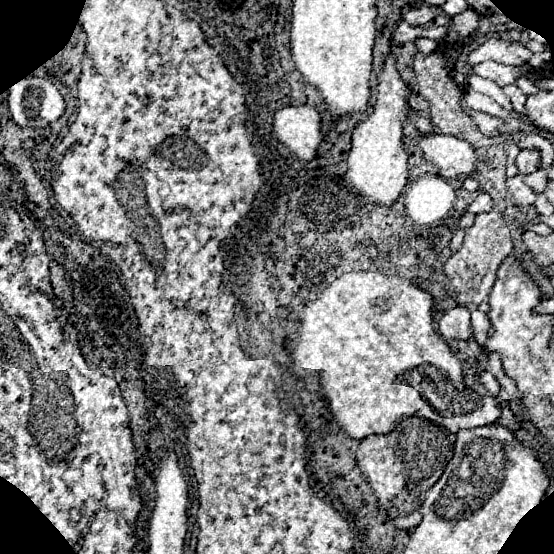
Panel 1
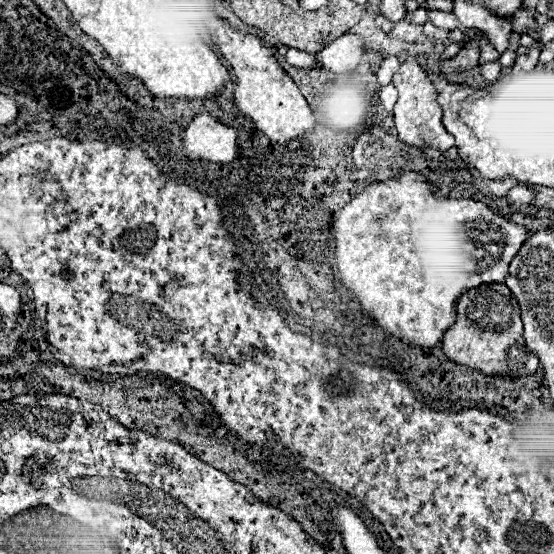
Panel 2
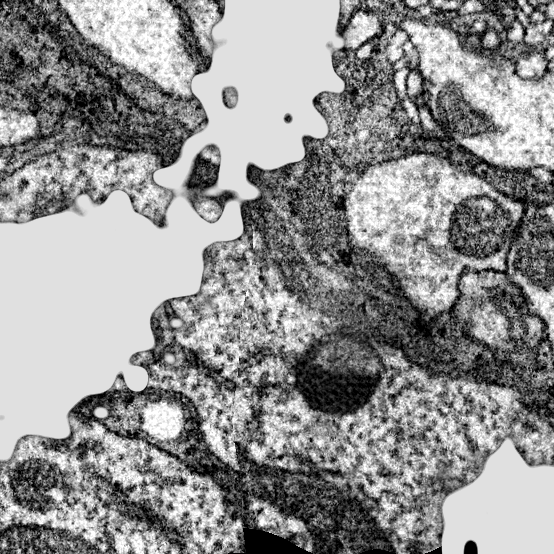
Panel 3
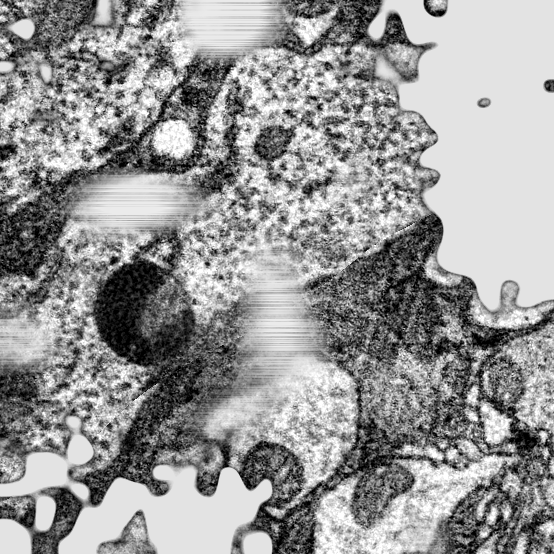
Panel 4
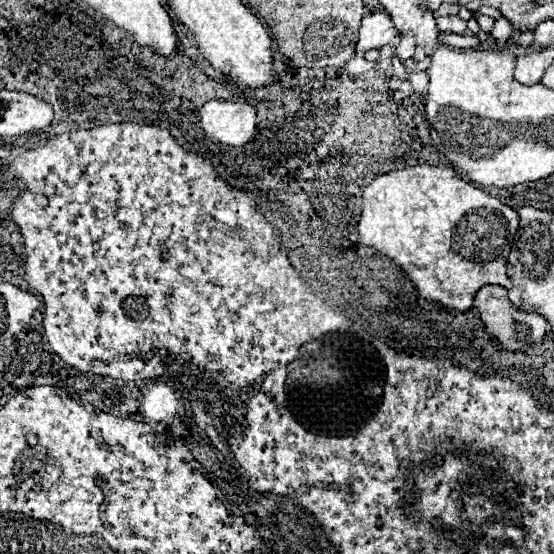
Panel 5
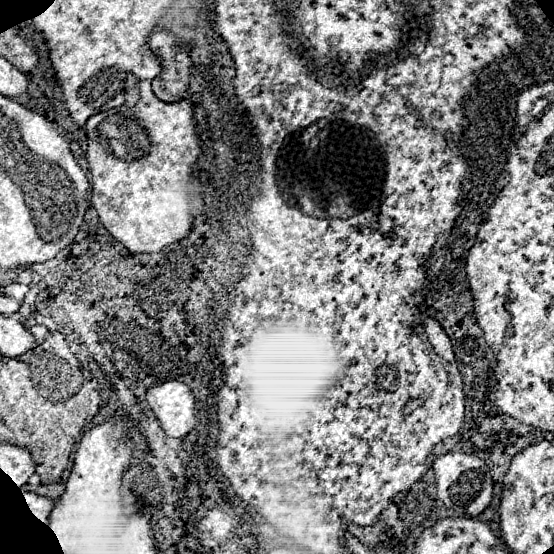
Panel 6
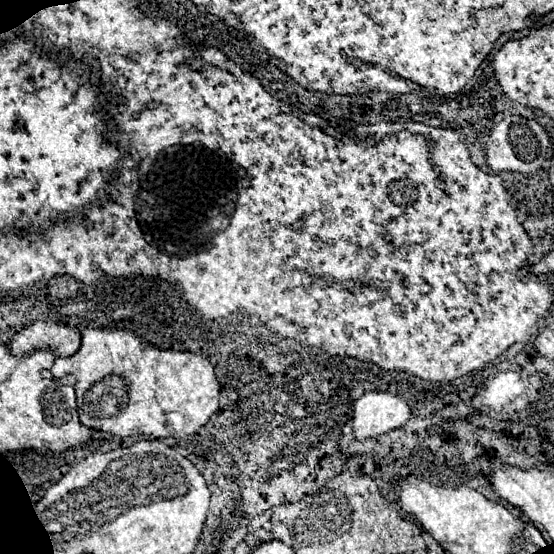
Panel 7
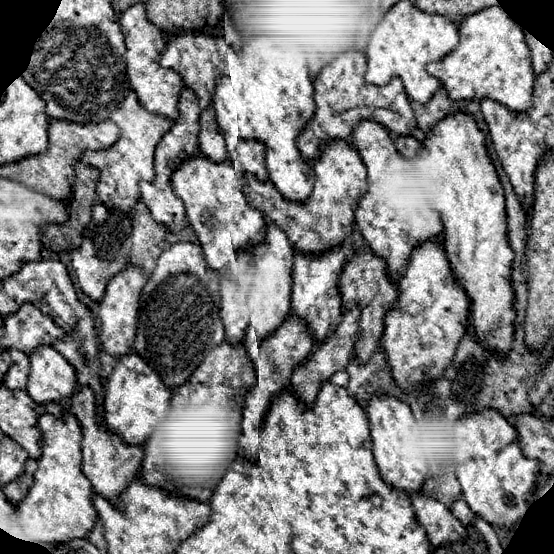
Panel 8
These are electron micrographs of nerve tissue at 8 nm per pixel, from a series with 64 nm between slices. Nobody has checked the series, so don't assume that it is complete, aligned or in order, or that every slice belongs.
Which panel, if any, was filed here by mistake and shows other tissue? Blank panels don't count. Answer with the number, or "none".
8

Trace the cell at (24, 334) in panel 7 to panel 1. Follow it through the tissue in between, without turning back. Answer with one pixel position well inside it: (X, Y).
(401, 467)

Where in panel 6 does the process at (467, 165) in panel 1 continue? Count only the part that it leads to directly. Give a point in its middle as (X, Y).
(12, 336)

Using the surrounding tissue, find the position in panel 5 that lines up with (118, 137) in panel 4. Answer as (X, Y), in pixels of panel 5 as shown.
(175, 459)

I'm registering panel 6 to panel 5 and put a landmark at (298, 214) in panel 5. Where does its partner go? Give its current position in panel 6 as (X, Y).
(214, 296)

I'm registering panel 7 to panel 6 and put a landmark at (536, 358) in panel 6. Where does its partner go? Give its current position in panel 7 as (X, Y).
(416, 44)

